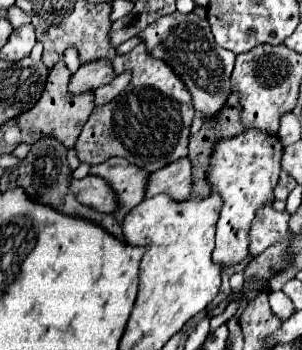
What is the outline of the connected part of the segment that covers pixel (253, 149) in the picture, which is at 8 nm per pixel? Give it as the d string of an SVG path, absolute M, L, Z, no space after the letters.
M255 129L243 131L237 137L219 141L211 159L207 177L213 183L213 191L221 193L223 209L217 221L217 245L213 251L213 261L221 265L235 265L243 261L249 253L249 229L257 211L273 203L273 189L277 187L281 173L281 155L283 145L277 137L261 133Z

